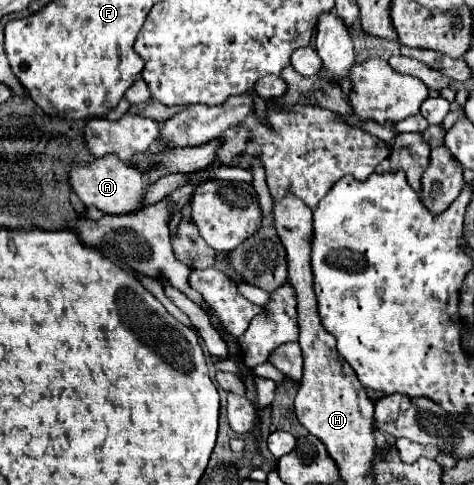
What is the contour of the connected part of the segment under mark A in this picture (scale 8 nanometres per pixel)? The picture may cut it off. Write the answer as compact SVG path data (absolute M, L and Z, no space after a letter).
M113 154L85 166L73 166L69 172L69 182L85 206L95 206L103 214L133 214L143 208L143 196L147 188L143 188L141 172L135 166L121 162Z

